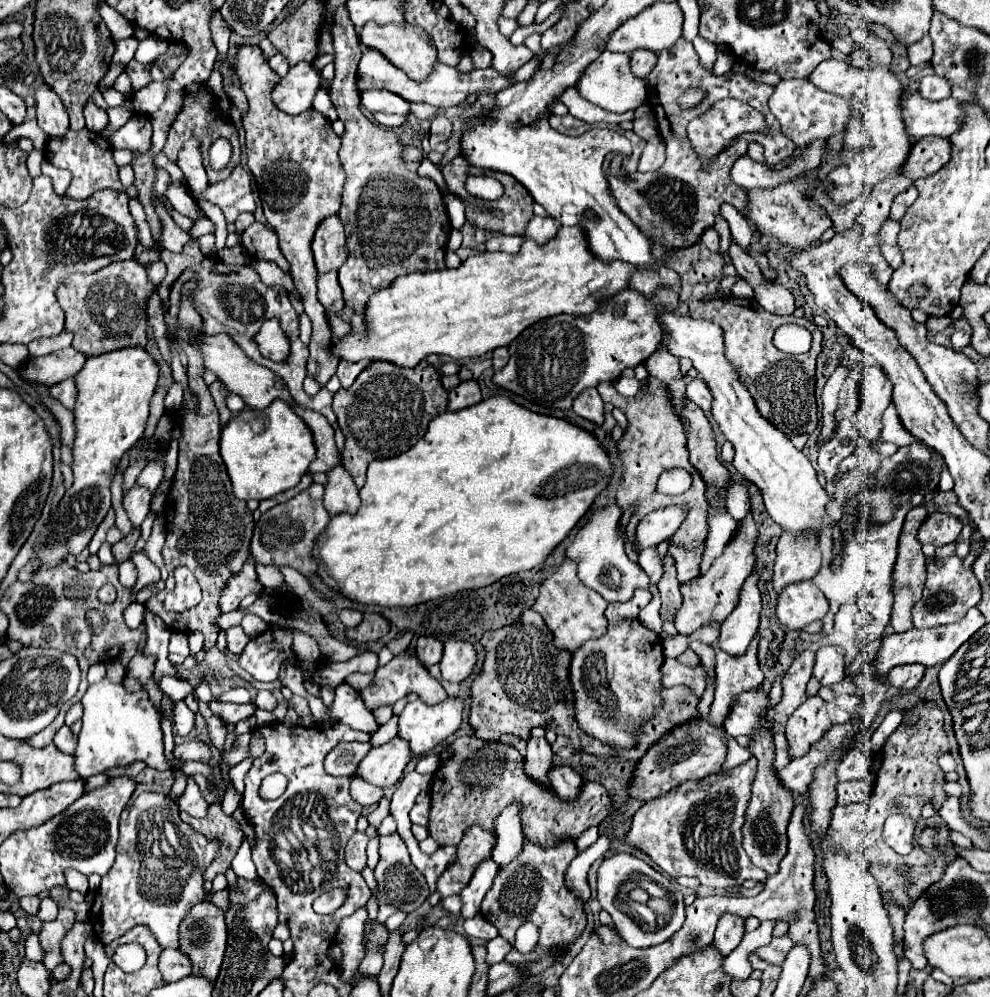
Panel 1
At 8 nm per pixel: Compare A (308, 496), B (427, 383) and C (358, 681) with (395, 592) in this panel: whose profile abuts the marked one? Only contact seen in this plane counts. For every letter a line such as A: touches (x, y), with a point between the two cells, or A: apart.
A: touches (321, 533)
B: touches (403, 451)
C: apart

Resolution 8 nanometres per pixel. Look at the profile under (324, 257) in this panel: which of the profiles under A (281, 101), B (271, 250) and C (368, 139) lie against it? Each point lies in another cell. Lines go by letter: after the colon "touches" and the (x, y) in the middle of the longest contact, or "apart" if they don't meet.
A: apart
B: apart
C: touches (341, 222)

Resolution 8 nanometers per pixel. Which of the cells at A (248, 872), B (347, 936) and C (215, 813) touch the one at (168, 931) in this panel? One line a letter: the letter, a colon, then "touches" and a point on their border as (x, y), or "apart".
A: apart
B: apart
C: touches (207, 838)

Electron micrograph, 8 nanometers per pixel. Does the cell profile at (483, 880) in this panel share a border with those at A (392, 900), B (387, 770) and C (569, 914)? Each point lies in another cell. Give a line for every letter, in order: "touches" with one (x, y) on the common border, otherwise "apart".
A: apart
B: apart
C: touches (488, 890)

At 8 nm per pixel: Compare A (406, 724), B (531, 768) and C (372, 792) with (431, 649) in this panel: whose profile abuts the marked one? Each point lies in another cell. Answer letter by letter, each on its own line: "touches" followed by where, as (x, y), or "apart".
A: apart
B: apart
C: apart

